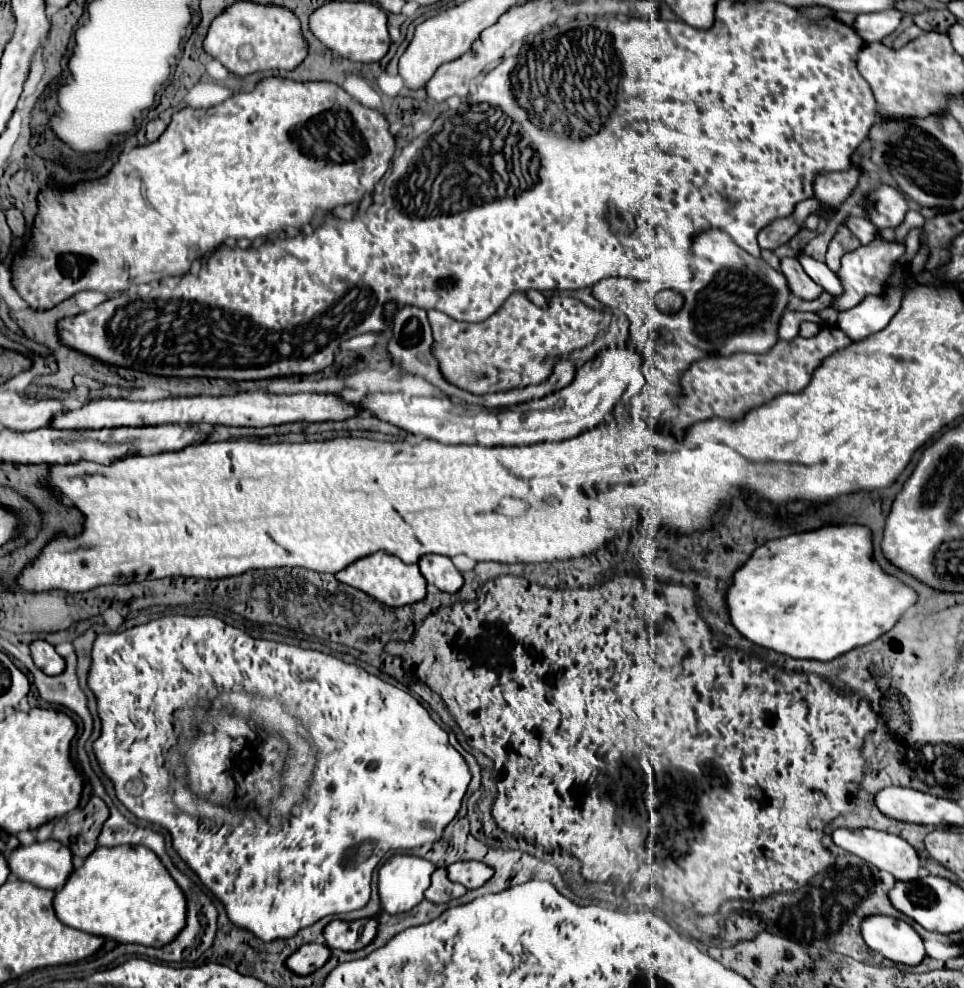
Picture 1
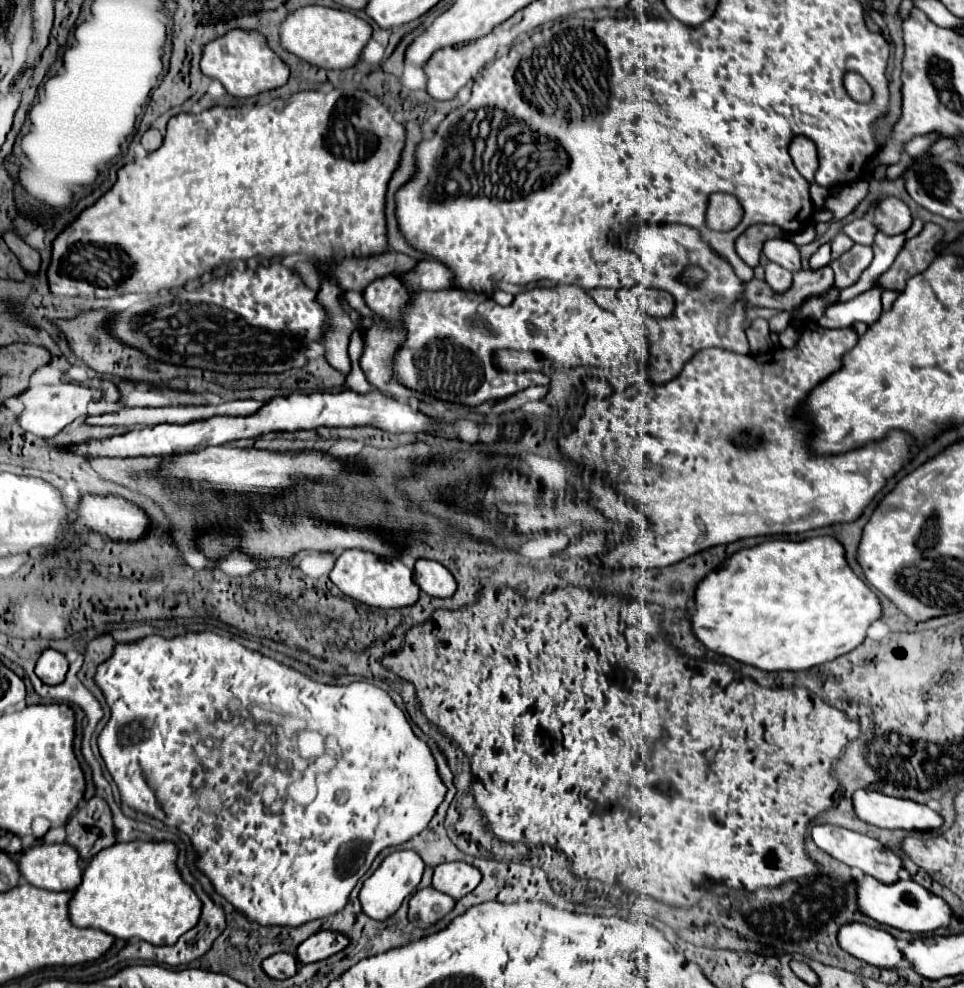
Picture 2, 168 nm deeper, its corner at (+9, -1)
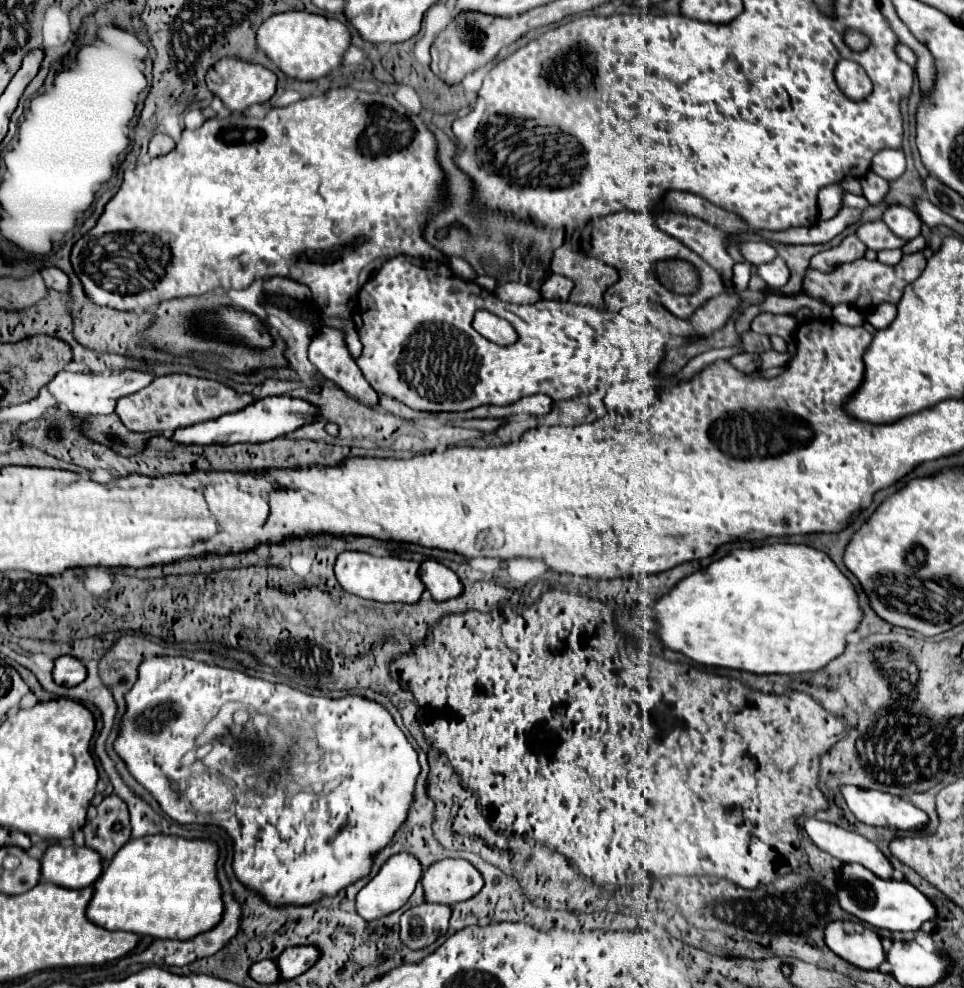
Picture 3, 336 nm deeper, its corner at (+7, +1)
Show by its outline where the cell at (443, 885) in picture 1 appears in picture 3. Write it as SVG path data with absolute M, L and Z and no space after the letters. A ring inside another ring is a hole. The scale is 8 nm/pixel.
M421 904L401 916L401 942L411 950L433 944L449 928L451 908L445 904Z

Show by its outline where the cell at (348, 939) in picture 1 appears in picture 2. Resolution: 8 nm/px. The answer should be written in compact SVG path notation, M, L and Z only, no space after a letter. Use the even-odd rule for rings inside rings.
M319 930L297 948L297 960L301 964L319 962L345 950L347 946L349 946L349 938L345 934L333 932L333 930Z

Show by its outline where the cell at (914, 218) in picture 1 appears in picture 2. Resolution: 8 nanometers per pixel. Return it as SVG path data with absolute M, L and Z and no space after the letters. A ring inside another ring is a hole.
M879 232L879 234L875 236L875 242L873 242L873 254L875 254L875 256L873 256L873 262L869 264L869 268L861 274L861 278L859 278L853 286L849 286L849 288L843 290L841 300L843 300L843 302L845 302L845 300L851 300L851 298L855 298L857 294L873 288L875 280L893 264L895 256L899 254L899 250L903 248L903 244L905 244L905 234L885 236L885 234Z

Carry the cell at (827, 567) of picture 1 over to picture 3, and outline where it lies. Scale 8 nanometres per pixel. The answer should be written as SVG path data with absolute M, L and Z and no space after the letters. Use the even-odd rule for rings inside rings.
M775 544L737 548L709 568L685 576L665 596L653 602L657 626L651 630L657 640L699 664L715 668L747 670L753 674L801 674L815 672L843 654L845 638L857 628L863 612L851 582L839 572L833 560L811 546Z

